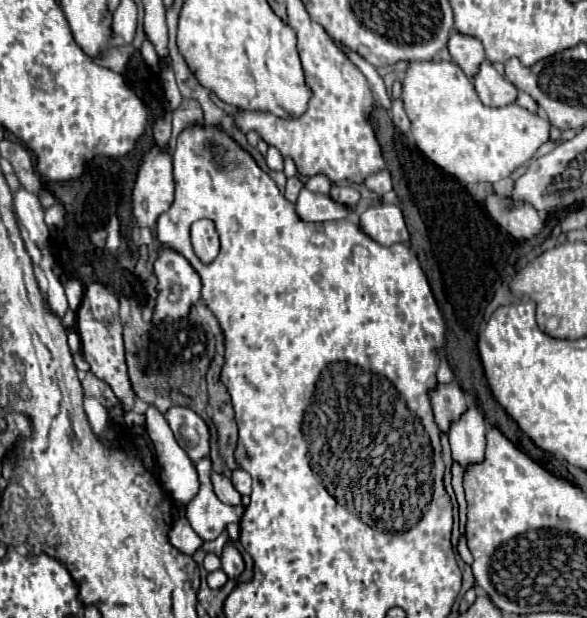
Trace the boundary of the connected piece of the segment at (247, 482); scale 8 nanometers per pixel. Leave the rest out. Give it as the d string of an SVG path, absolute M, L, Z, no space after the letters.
M243 468L233 470L231 482L233 482L233 486L235 486L241 494L249 494L249 492L251 492L251 476L249 476Z

